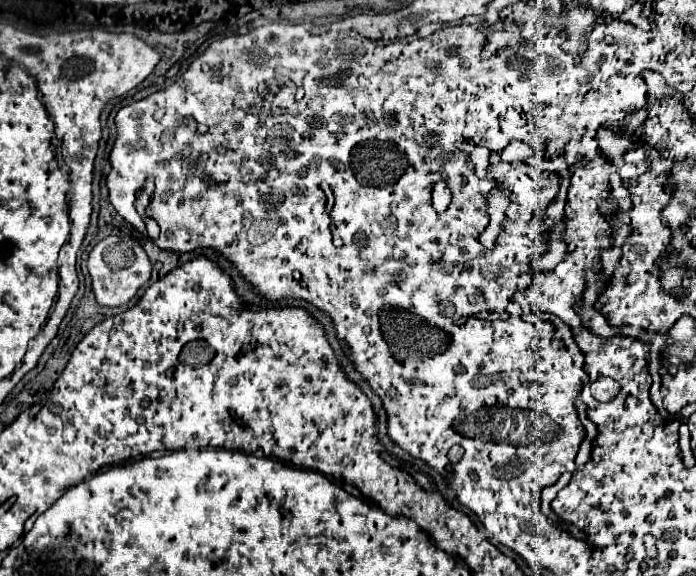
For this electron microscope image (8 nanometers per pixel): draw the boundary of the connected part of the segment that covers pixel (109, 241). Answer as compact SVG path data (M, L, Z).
M107 236L101 240L89 254L87 260L89 274L93 278L93 294L101 306L123 306L127 304L137 290L151 278L151 262L145 250L129 236Z

